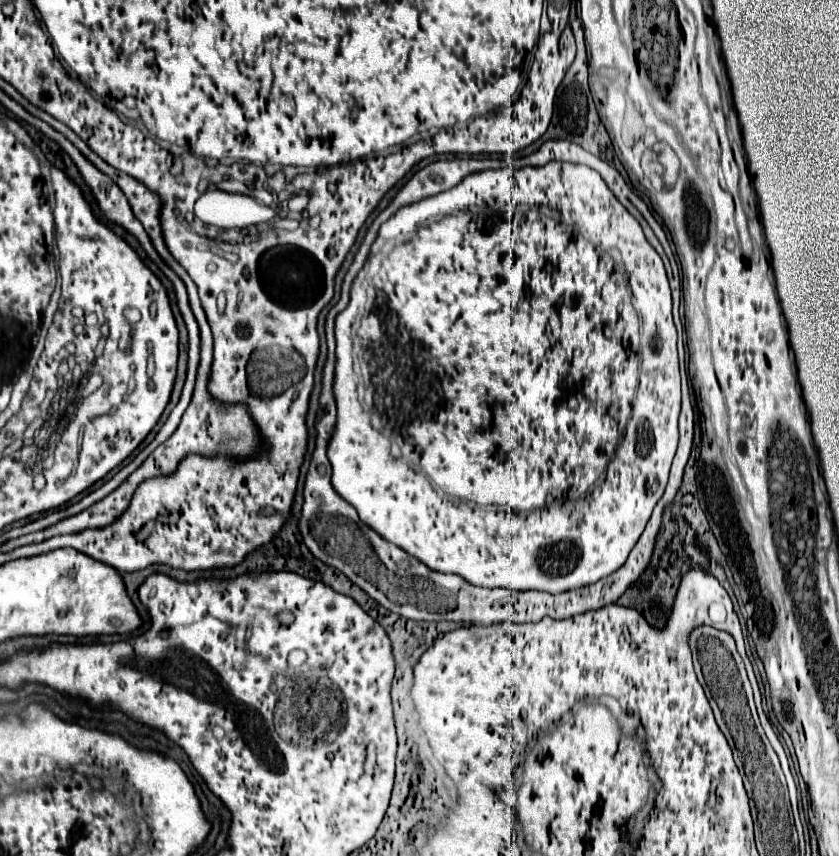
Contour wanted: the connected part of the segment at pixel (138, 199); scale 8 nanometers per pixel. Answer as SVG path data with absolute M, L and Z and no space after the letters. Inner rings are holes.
M78 137L78 145L76 145L76 147L78 147L98 169L102 169L108 177L112 177L112 181L118 183L120 189L124 189L124 193L126 193L126 197L128 197L128 201L130 201L130 205L132 205L134 215L142 221L144 229L148 231L148 235L150 235L150 239L152 239L152 243L154 243L154 247L156 247L156 251L160 253L160 257L162 257L164 261L170 261L172 253L168 251L168 247L166 247L166 243L164 243L164 237L162 237L162 225L160 225L160 209L162 209L162 203L160 203L160 199L158 199L158 193L150 191L144 183L140 183L138 179L130 177L128 173L122 173L122 171L110 167L110 165L108 165L104 159L100 159L80 137Z

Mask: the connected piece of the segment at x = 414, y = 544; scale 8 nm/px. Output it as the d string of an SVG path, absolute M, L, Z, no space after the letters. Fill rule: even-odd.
M550 161L550 163L548 163L548 165L544 165L544 167L524 167L524 169L518 169L518 171L512 171L512 169L496 169L496 171L482 171L482 173L474 173L474 175L470 175L470 177L466 177L466 181L460 181L460 185L456 185L456 187L454 187L454 189L450 189L450 191L446 191L446 193L442 193L442 195L438 195L438 197L430 197L430 199L428 199L428 201L426 201L426 205L424 205L424 207L422 207L422 211L418 211L418 209L416 209L416 211L414 211L414 205L410 205L410 207L402 207L402 208L400 208L400 209L399 209L399 210L398 210L398 211L397 211L397 212L396 212L396 213L395 213L395 214L394 214L394 215L393 215L393 216L392 216L392 217L391 217L391 218L390 218L390 219L389 219L389 220L388 220L388 221L386 221L386 222L385 222L385 223L384 223L384 224L382 224L382 226L381 226L381 227L380 227L380 229L379 229L379 232L378 232L378 239L376 239L376 243L374 243L374 245L372 245L372 253L370 253L370 259L368 259L368 261L366 261L366 267L363 267L363 268L362 268L362 270L361 270L361 271L360 271L360 272L359 272L359 273L358 273L358 275L357 275L357 277L356 277L356 279L355 279L355 280L354 280L354 282L353 282L353 284L352 284L352 287L351 287L351 292L350 292L350 301L349 301L349 304L348 304L348 306L347 306L347 307L346 307L346 309L344 309L344 310L343 310L343 311L342 311L342 312L340 312L340 313L339 313L339 314L338 314L338 315L337 315L337 316L336 316L336 319L335 319L335 339L336 339L336 364L335 364L335 379L334 379L334 396L335 396L335 397L336 397L336 400L335 400L335 401L336 401L336 403L338 403L338 423L336 423L336 429L334 429L334 435L332 435L332 439L330 439L330 445L328 445L328 459L330 459L330 463L332 463L332 485L334 485L334 489L336 489L336 491L338 491L338 493L340 493L340 495L342 495L342 497L344 497L344 499L346 499L346 501L350 501L350 503L352 503L352 505L354 505L354 507L356 507L356 511L358 511L358 515L360 515L360 517L362 517L362 521L364 521L364 523L366 523L366 525L370 525L370 527L372 527L372 529L374 529L374 531L378 531L378 533L382 533L382 537L386 537L386 539L388 539L388 541L394 541L394 543L396 543L396 545L402 545L402 549L406 549L406 551L408 551L408 553L414 553L414 555L416 555L416 557L418 557L418 559L420 559L420 561L422 561L422 563L424 563L424 565L428 565L428 567L430 567L430 569L434 569L434 571L440 571L440 573L458 573L458 575L462 575L462 577L466 577L466 581L470 581L470 583L474 583L474 585L486 585L486 587L506 587L506 589L514 589L514 591L526 591L526 589L544 589L544 591L546 591L546 593L562 593L562 591L564 591L564 589L576 589L576 587L582 587L582 585L590 585L590 583L596 583L596 581L598 581L598 579L602 579L602 577L606 577L606 575L610 575L610 573L614 573L614 571L616 571L616 569L620 569L620 565L622 565L622 563L624 563L624 561L626 561L626 557L628 557L628 553L630 553L630 549L632 549L632 547L634 547L634 543L636 543L636 541L638 541L638 537L640 537L640 533L642 533L642 529L644 529L644 527L646 527L646 521L648 521L648 519L650 519L650 515L652 515L652 509L654 509L654 505L656 505L656 501L658 501L658 499L660 499L660 497L662 497L662 493L664 493L664 487L666 487L666 483L668 483L668 471L670 471L670 465L672 465L672 459L674 459L674 453L676 453L676 445L678 445L678 413L680 413L680 373L678 373L678 351L676 351L676 327L674 327L674 323L672 323L672 297L670 297L670 285L668 285L668 277L666 277L666 271L664 271L664 263L663 263L663 261L662 261L662 259L661 259L661 257L660 257L660 255L659 255L659 254L658 254L658 253L656 253L656 251L654 251L654 247L652 247L652 245L650 245L650 243L648 243L648 241L646 241L646 237L644 237L644 233L642 233L642 227L641 227L641 226L640 226L640 223L639 223L639 222L638 222L638 221L636 221L636 219L634 219L634 217L632 217L632 215L630 215L630 213L628 213L628 211L626 211L626 209L624 209L624 205L622 205L622 203L620 203L620 201L618 201L618 199L616 199L616 197L614 197L614 193L610 193L610 189L608 189L608 187L606 187L606 183L604 183L604 181L602 181L602 177L598 177L598 173L594 173L594 169L590 169L590 167L584 167L584 165L570 165L570 163L556 163L556 161ZM576 215L579 215L579 217L580 217L580 216L582 216L582 221L583 221L583 216L584 216L584 217L585 217L585 219L586 219L586 218L587 218L587 223L583 223L583 222L582 222L582 233L586 233L586 237L590 237L590 241L594 241L594 243L590 243L590 241L586 241L586 239L584 239L584 237L582 237L582 235L576 235L576 233L574 233L574 229L572 229L572 227L570 227L570 225L568 225L568 221L574 221L574 227L578 227L578 225L576 225ZM386 243L398 243L398 313L394 313L394 309L386 309L386 297L378 297L378 289L376 289L376 285L374 285L374 277L376 277L376 274L377 274L377 273L378 273L378 271L380 271L380 265L382 265L382 259L384 259L384 257L386 257L386 255L388 255L388 253L390 253L390 249L389 249L389 247L388 247L388 245L387 245L387 246L386 246ZM367 294L368 294L368 297L372 297L372 295L376 295L376 299L374 299L374 309L372 309L372 311L370 311L370 315L374 315L374 321L378 321L378 325L370 325L370 327L368 327L368 325L364 325L364 329L360 329L360 333L358 333L358 335L360 335L360 353L355 353L355 351L356 351L356 350L354 350L354 347L353 347L353 345L354 345L354 335L356 335L356 334L357 334L357 330L358 330L358 328L359 328L359 327L360 327L360 324L361 324L361 319L362 319L362 318L363 318L363 317L364 317L364 316L365 316L365 315L367 315L367 314L368 314L368 308L369 308L369 307L368 307L368 304L367 304L367 302L368 302L368 297L367 297ZM638 327L640 327L640 357L636 357L636 347L638 347ZM632 415L634 415L634 433L632 433L632 431L628 431L628 439L622 439L622 441L624 441L624 443L620 443L620 445L618 445L618 441L620 441L620 439L618 439L618 435L626 435L626 421L630 421L630 419L632 419ZM576 493L578 493L578 495L582 495L582 493L588 493L588 495L586 495L586 497L588 497L588 499L584 499L584 501L578 501L578 499L576 499Z

